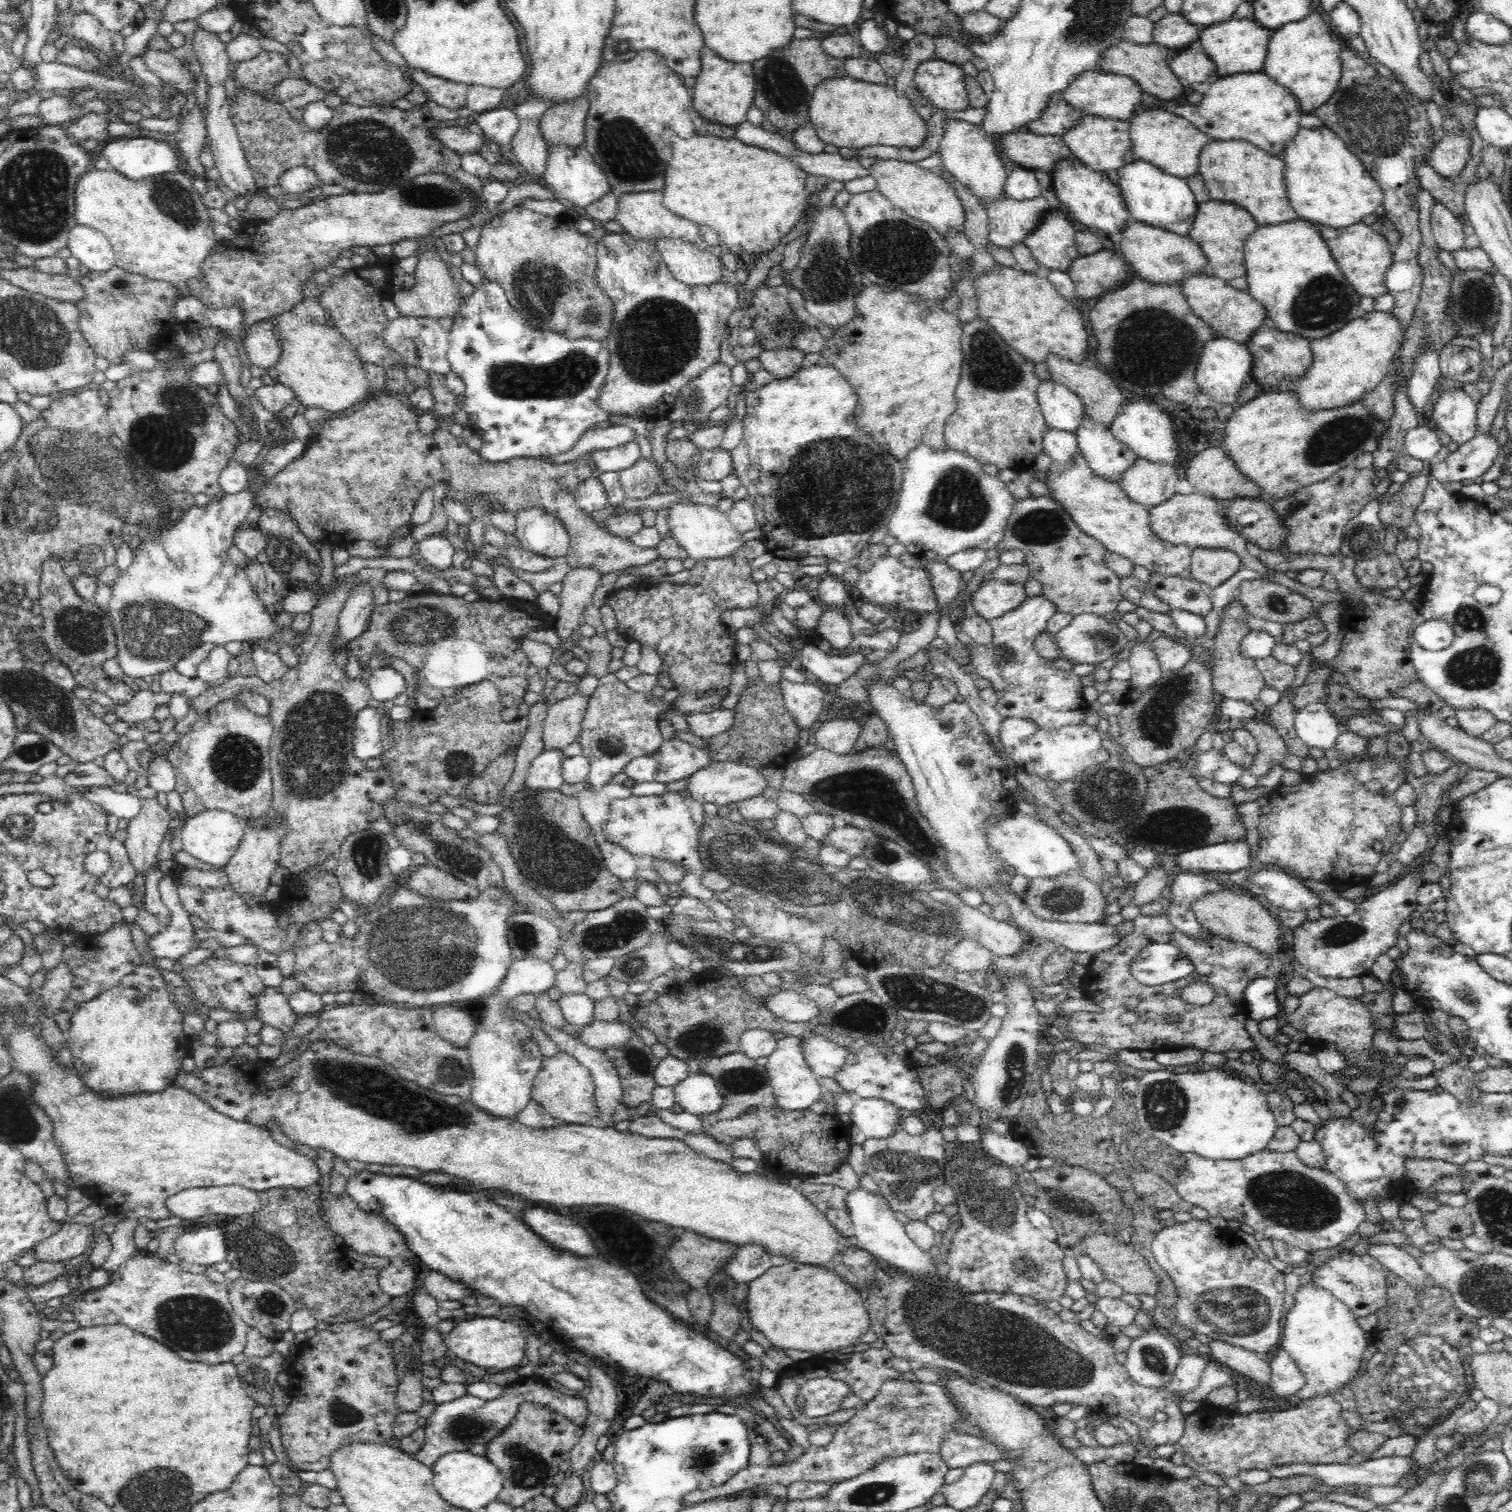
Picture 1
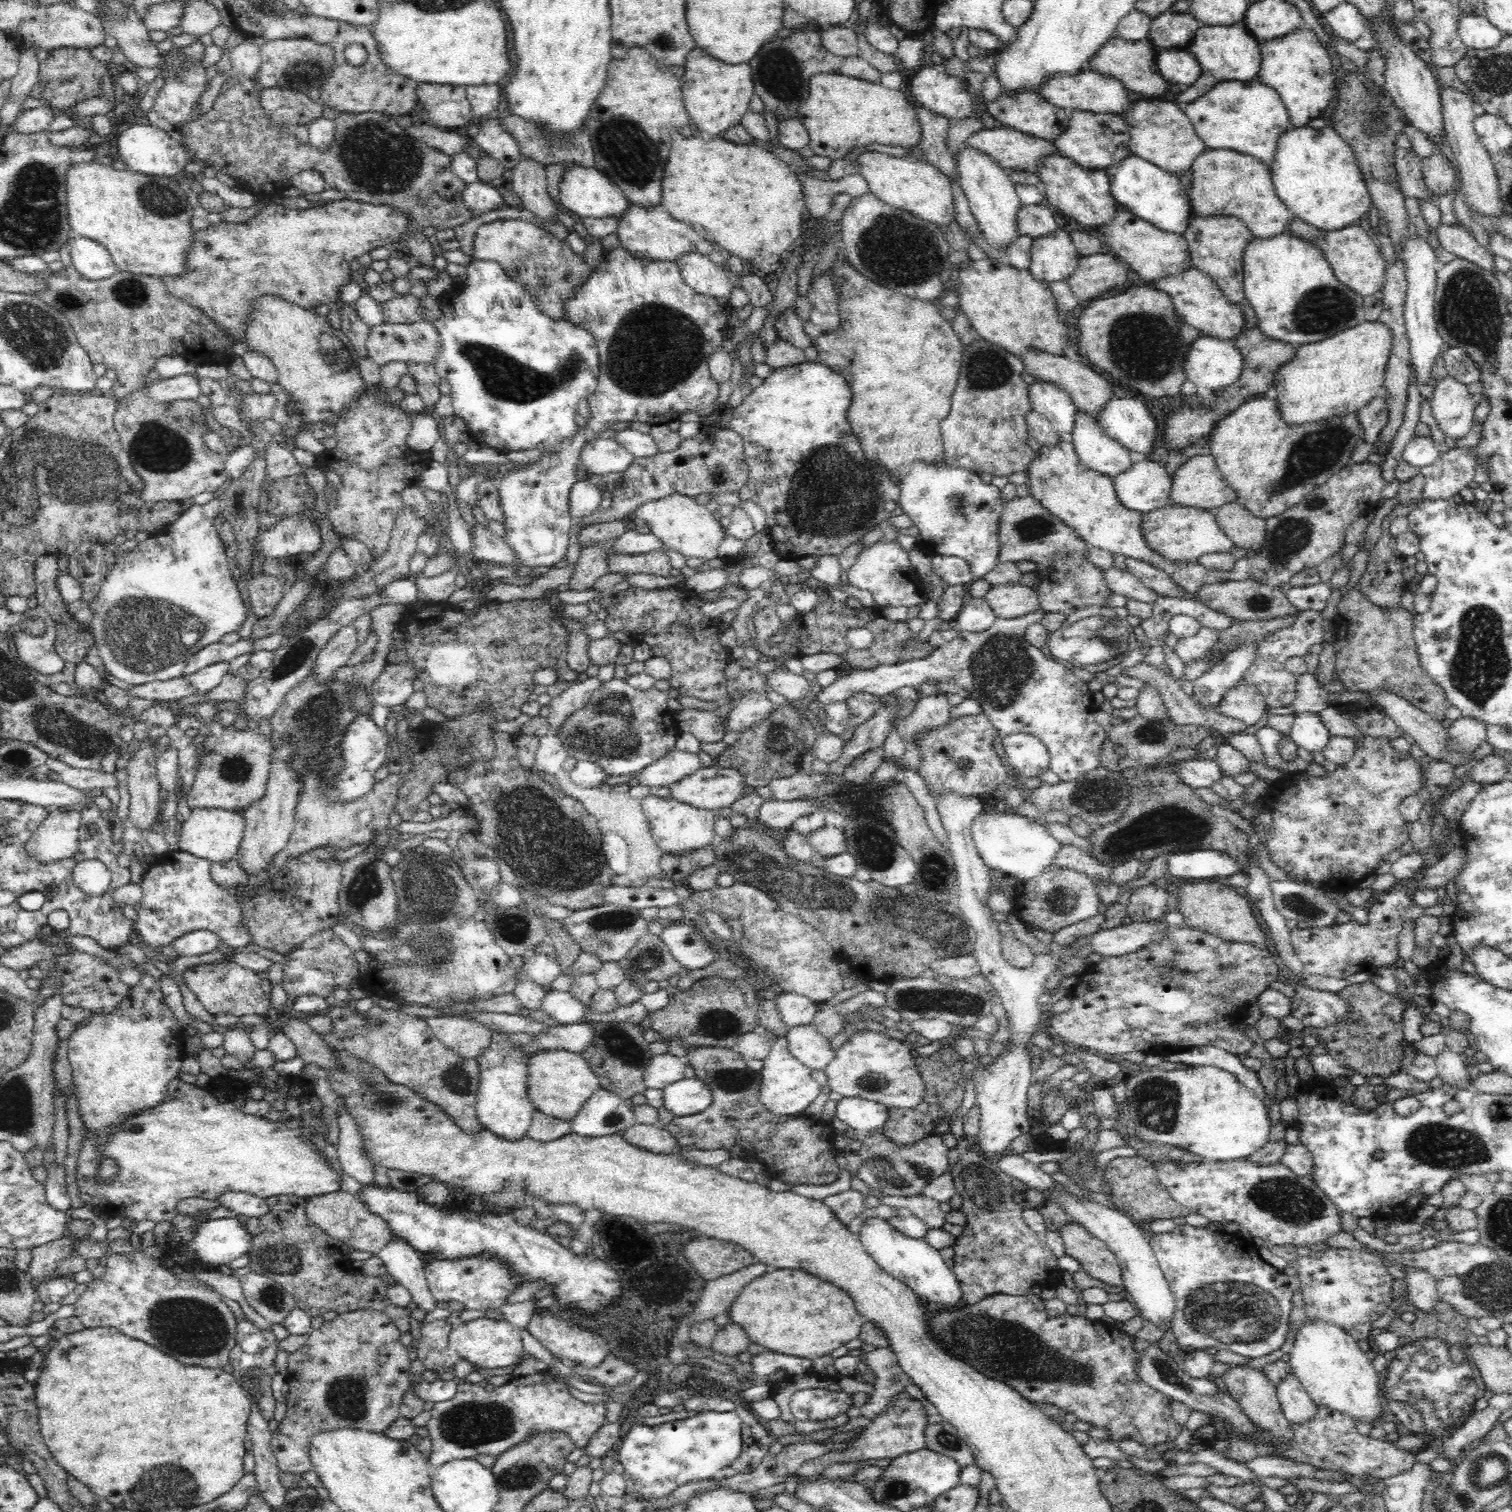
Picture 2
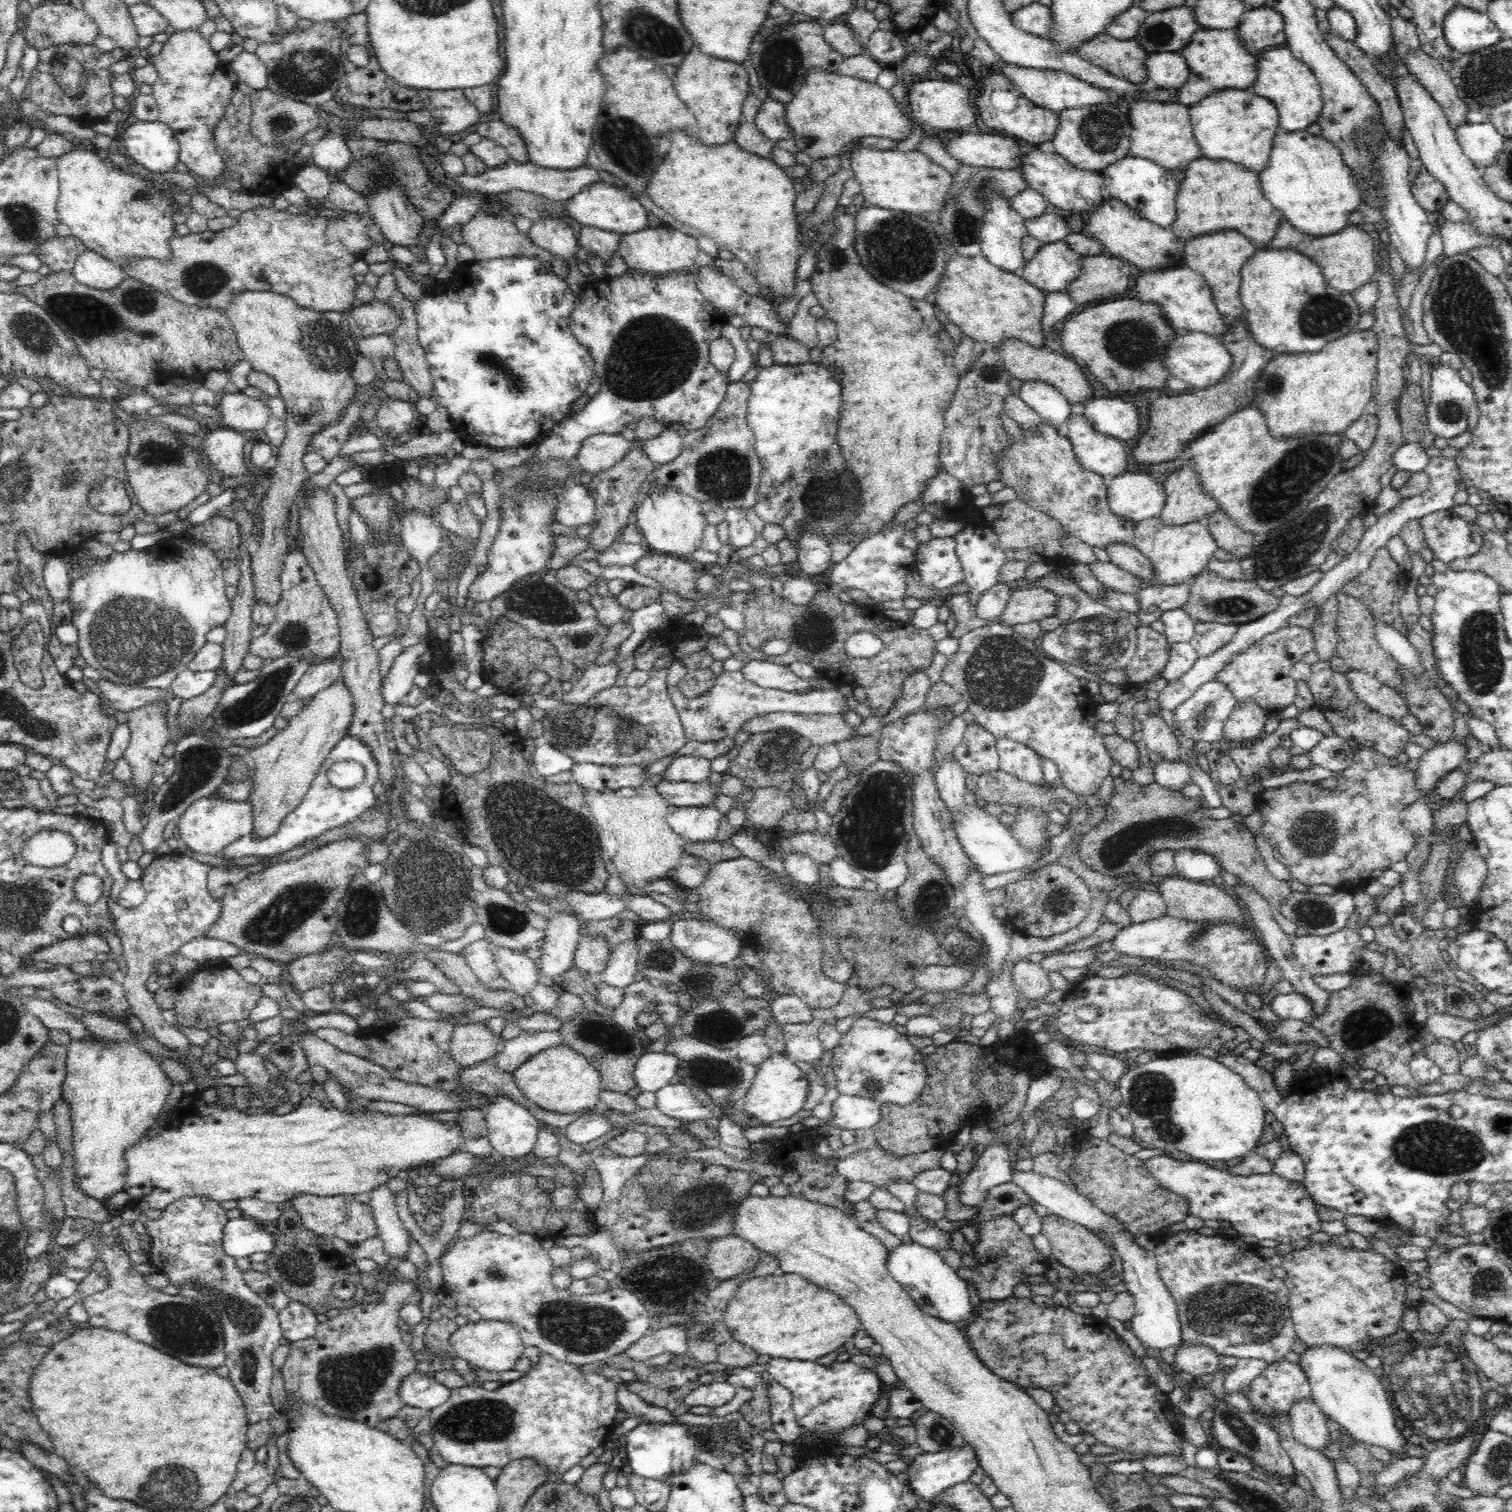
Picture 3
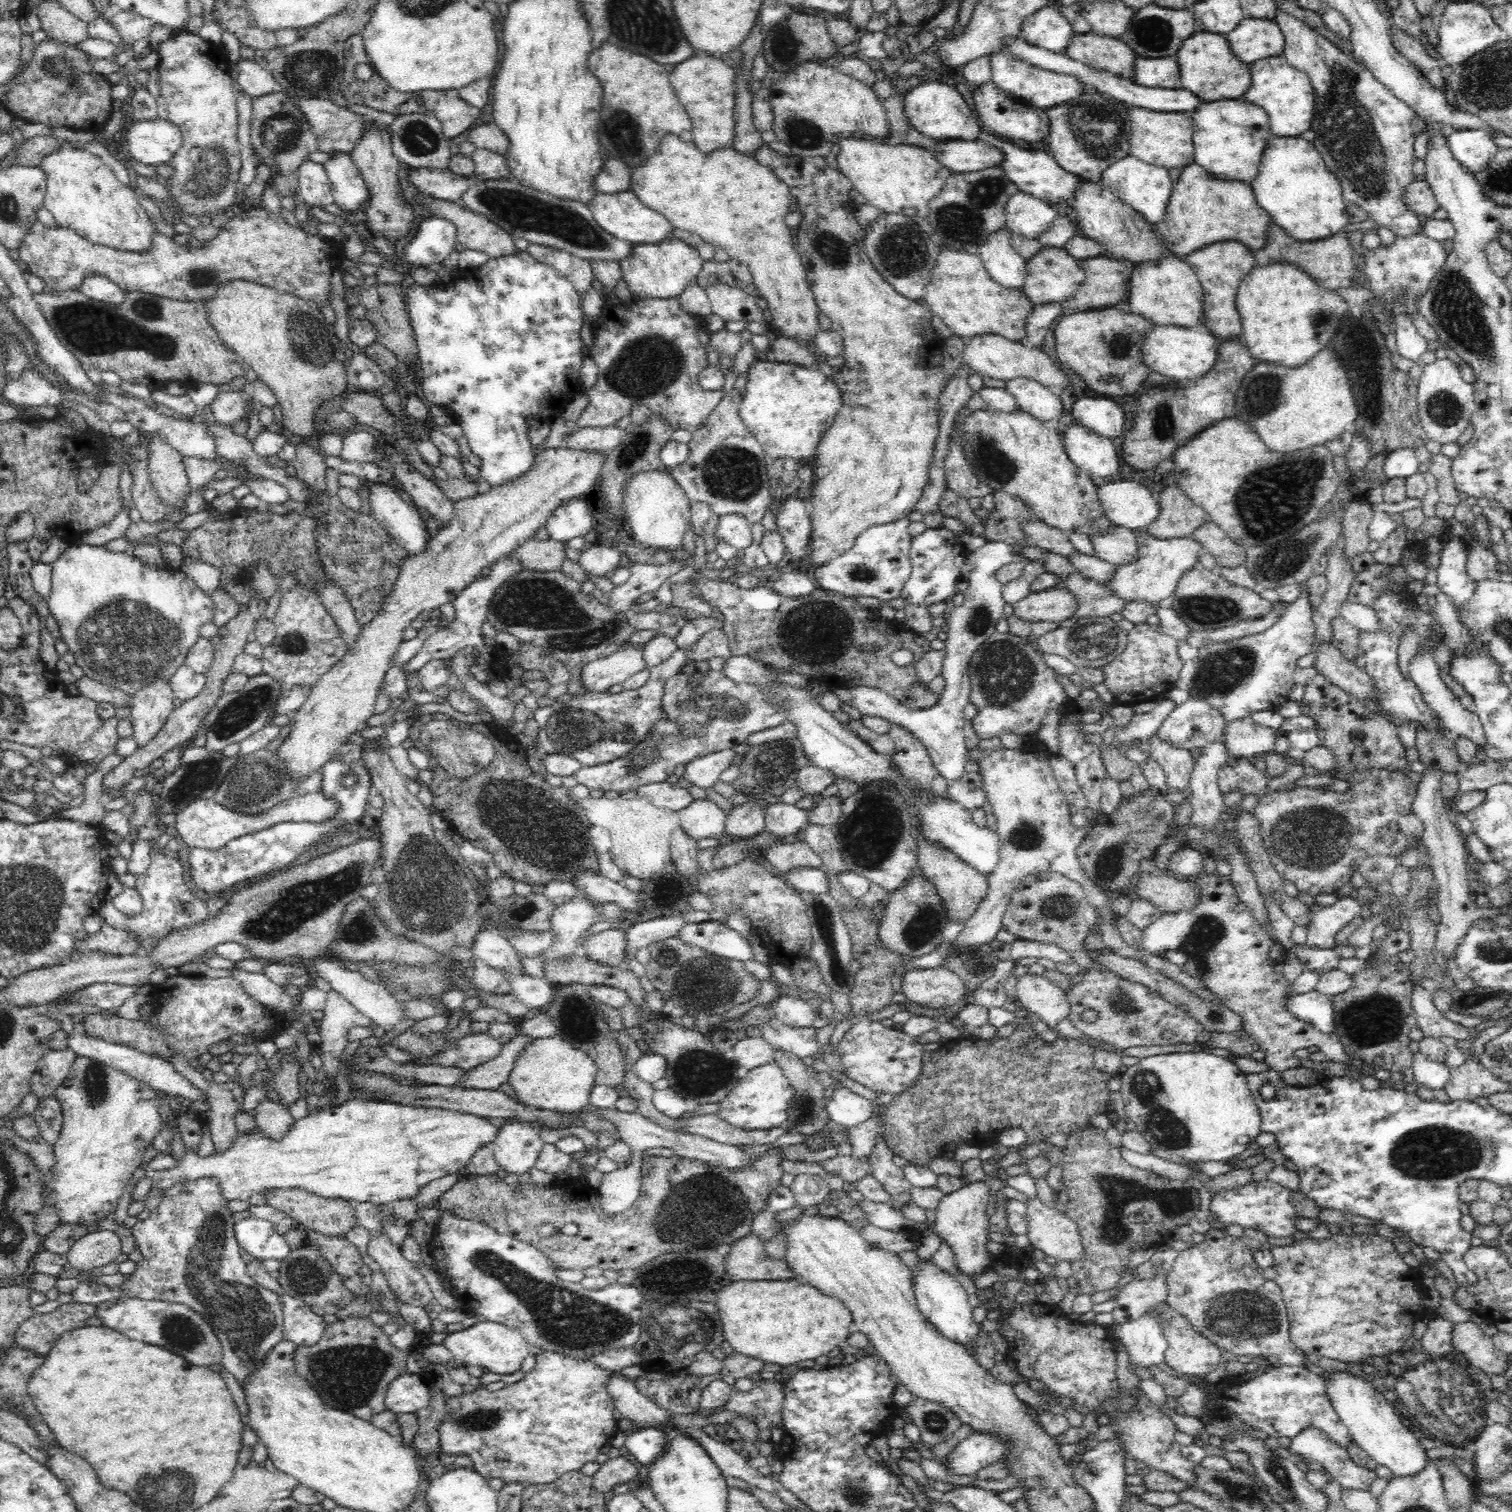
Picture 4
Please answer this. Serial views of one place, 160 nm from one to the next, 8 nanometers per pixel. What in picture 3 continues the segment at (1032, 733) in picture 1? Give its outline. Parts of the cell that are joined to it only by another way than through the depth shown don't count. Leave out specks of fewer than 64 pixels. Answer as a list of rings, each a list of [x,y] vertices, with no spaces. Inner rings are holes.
[[[998,738],[996,745],[997,753],[999,754],[1000,770],[1008,774],[1015,772],[1018,776],[1022,777],[1022,779],[1028,779],[1037,785],[1043,784],[1043,758],[1032,748],[1008,738]]]

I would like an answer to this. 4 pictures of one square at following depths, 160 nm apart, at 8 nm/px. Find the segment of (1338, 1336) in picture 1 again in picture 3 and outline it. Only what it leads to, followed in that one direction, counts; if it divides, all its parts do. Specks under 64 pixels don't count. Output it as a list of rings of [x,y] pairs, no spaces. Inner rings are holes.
[[[1322,1346],[1307,1347],[1300,1355],[1299,1365],[1307,1375],[1314,1404],[1320,1407],[1322,1414],[1339,1422],[1361,1444],[1376,1444],[1386,1448],[1390,1454],[1394,1452],[1394,1456],[1404,1456],[1406,1440],[1394,1422],[1393,1404],[1388,1402],[1389,1396],[1386,1396],[1386,1390],[1382,1388],[1384,1382],[1364,1361],[1338,1348]]]

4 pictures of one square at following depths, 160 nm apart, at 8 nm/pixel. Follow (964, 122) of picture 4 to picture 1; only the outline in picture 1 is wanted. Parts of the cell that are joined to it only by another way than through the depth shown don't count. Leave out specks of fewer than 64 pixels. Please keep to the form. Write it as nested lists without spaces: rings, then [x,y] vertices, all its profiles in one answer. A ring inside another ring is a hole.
[[[932,58],[915,70],[915,83],[920,94],[938,110],[970,110],[962,67]]]

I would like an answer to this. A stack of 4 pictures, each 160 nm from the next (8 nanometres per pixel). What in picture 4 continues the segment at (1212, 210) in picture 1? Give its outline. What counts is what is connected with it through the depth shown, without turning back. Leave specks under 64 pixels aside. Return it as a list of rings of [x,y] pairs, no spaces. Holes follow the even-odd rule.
[[[1238,241],[1215,242],[1206,249],[1196,250],[1194,254],[1182,258],[1199,278],[1204,289],[1201,316],[1204,326],[1201,328],[1216,336],[1222,337],[1221,343],[1238,341],[1242,336],[1241,318],[1236,308],[1237,290],[1243,278],[1254,268],[1253,251]]]

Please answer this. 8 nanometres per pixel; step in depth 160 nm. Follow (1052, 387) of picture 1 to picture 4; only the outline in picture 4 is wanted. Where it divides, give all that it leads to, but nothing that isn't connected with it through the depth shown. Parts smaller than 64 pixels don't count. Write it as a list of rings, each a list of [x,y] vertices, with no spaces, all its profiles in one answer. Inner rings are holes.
[[[1012,378],[1006,381],[1006,391],[1012,394],[1018,408],[1041,421],[1061,418],[1064,412],[1057,390],[1048,388],[1029,378]]]

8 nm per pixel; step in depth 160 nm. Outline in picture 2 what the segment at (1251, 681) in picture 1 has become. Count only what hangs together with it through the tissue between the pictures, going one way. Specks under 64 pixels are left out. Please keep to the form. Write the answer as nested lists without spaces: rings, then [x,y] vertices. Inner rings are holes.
[[[1238,682],[1235,688],[1228,690],[1219,706],[1219,711],[1225,717],[1240,721],[1247,730],[1254,730],[1265,721],[1266,702],[1256,687]]]

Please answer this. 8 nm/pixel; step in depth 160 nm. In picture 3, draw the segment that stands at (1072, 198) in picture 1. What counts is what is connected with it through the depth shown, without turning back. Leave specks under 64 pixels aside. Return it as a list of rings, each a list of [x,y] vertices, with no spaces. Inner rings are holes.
[[[1033,149],[1020,158],[1017,166],[1021,180],[1029,189],[1036,190],[1045,202],[1059,211],[1072,211],[1083,214],[1089,208],[1096,208],[1106,197],[1104,177],[1100,173],[1077,169],[1058,153],[1048,153]]]

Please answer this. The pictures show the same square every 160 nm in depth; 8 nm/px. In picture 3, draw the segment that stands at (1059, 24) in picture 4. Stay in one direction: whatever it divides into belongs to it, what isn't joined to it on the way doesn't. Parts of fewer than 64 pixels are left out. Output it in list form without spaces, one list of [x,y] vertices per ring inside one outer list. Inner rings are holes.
[[[1036,1],[1026,8],[1011,14],[1012,22],[1024,32],[1049,40],[1051,37],[1051,12],[1050,9]]]

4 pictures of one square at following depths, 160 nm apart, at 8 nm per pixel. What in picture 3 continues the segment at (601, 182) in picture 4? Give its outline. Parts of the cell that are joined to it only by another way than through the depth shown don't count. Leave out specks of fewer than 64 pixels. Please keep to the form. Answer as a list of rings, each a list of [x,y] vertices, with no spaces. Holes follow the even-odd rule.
[[[510,158],[508,162],[488,169],[486,172],[482,172],[482,174],[464,174],[464,176],[452,176],[452,178],[462,190],[475,193],[480,192],[485,196],[520,190],[536,193],[554,201],[567,202],[574,198],[578,192],[586,190],[588,186],[592,186],[595,182],[602,181],[598,171],[597,168],[587,166],[574,171],[557,171],[556,169],[537,168],[536,165],[528,164],[528,162],[522,163]]]

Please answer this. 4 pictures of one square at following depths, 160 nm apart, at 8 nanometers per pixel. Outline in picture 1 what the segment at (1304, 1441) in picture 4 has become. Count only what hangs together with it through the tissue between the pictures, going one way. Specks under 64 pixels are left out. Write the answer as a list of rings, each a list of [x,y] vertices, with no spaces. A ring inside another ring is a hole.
[[[1278,1346],[1272,1354],[1273,1359],[1269,1362],[1271,1368],[1269,1388],[1274,1392],[1274,1396],[1280,1399],[1297,1400],[1296,1394],[1304,1386],[1303,1373],[1284,1347]]]

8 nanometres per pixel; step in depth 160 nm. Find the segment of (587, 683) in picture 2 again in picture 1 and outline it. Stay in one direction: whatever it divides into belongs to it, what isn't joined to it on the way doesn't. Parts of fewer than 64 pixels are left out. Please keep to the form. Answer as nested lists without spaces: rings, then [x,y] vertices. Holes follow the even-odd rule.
[[[577,691],[575,696],[557,701],[556,704],[549,706],[547,716],[543,724],[543,751],[556,750],[563,752],[568,746],[573,745],[581,730],[581,723],[585,718],[585,711],[587,710],[588,702],[589,699],[582,697],[582,695],[580,695],[580,691]]]

